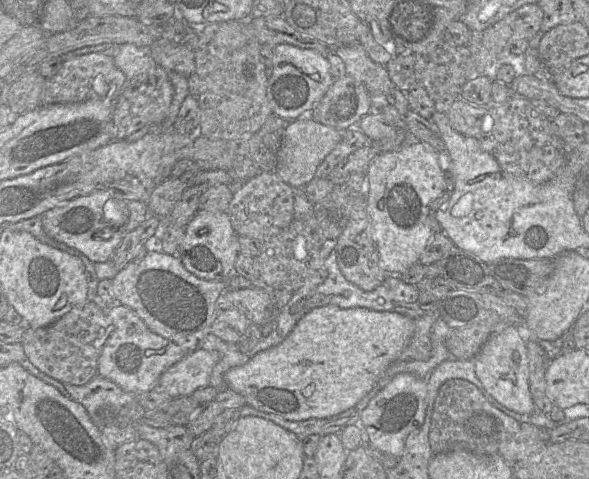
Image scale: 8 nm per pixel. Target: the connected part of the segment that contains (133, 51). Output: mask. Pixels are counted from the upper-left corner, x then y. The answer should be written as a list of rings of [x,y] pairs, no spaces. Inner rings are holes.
[[[103,43],[82,47],[61,55],[58,58],[68,60],[79,55],[90,53],[102,53],[113,57],[115,65],[124,73],[127,80],[158,66],[152,58],[149,47],[139,47],[130,43],[122,45]]]

